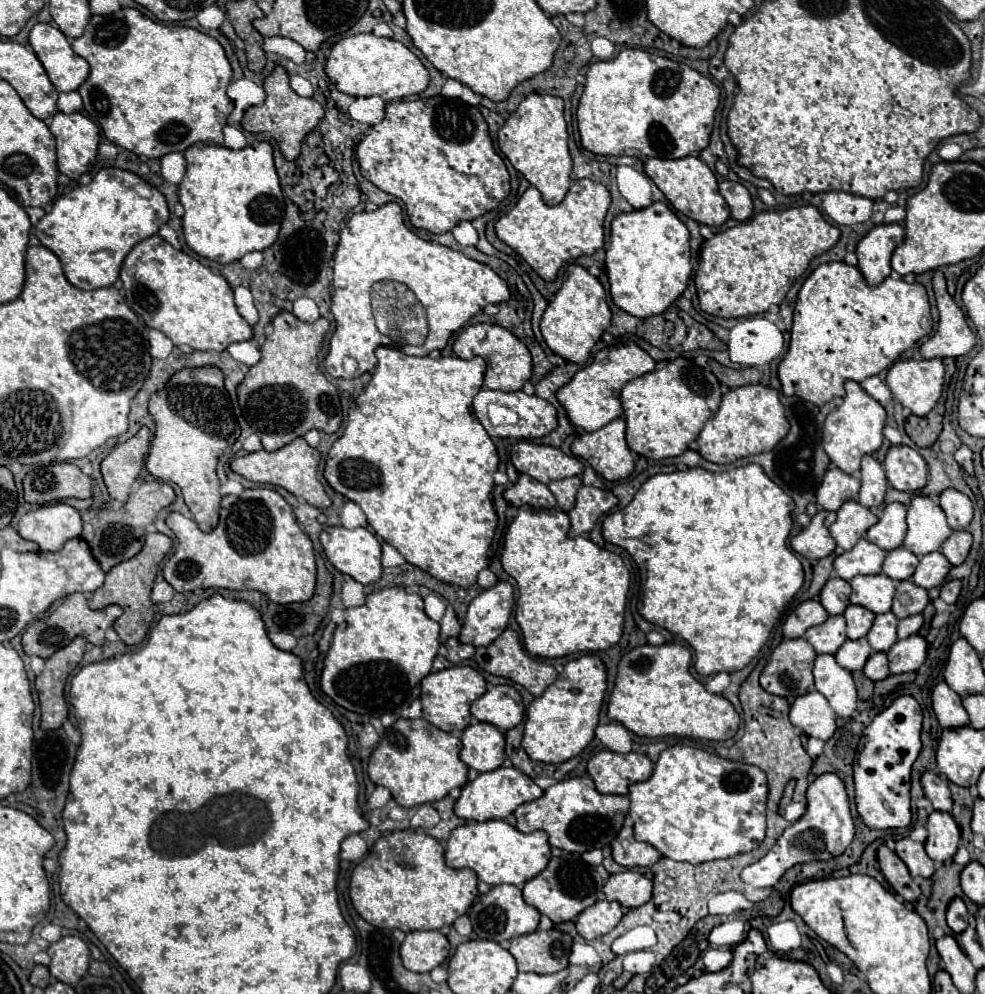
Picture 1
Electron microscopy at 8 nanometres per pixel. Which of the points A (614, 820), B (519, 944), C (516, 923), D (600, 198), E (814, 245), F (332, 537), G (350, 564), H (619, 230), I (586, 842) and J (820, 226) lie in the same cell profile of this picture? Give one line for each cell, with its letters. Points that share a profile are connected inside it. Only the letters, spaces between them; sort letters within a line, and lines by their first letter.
A I
B
C
D
E J
F G
H

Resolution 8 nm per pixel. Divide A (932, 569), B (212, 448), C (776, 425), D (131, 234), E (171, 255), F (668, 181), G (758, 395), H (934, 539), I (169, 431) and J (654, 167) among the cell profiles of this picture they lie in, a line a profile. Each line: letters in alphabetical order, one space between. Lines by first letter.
A
B I
C G
D
E
F J
H

